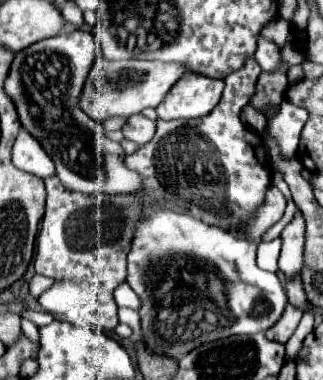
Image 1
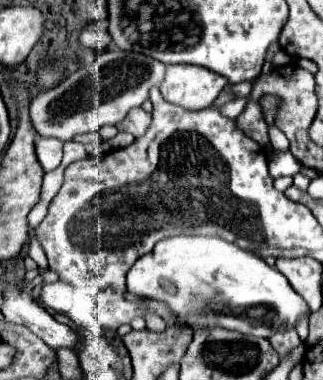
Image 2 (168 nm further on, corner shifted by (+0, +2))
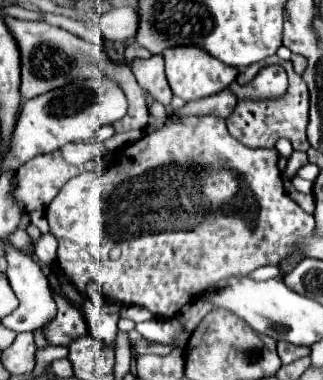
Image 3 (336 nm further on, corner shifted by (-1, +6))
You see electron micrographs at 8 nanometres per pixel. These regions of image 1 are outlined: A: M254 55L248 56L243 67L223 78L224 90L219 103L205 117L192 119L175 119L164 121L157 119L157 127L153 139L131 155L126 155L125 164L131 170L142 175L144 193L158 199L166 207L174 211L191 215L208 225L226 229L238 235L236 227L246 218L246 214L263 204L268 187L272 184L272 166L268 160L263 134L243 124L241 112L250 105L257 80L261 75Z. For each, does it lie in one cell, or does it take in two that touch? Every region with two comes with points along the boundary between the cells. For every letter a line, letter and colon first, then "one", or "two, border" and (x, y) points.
A: one

